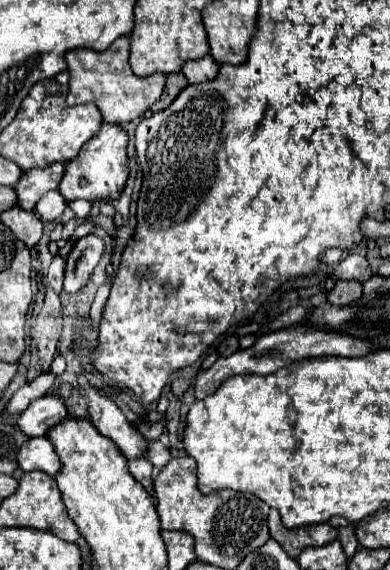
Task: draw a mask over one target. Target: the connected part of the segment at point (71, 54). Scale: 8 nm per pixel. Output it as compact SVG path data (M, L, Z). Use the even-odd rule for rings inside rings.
M124 35L116 39L106 51L98 53L92 49L72 49L68 51L66 63L70 73L70 91L68 91L68 105L82 105L82 103L94 103L102 117L108 123L128 123L136 117L144 115L146 109L156 103L164 91L164 73L154 73L150 77L138 77L132 73L128 65L128 53L130 53L130 39Z

